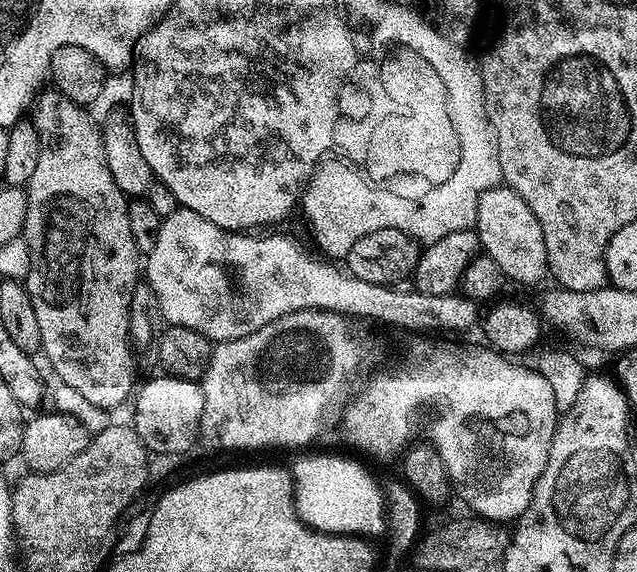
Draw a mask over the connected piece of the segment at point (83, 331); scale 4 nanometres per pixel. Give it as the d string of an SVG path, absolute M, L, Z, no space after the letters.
M50 87L37 94L32 111L33 108L32 124L38 130L38 138L43 150L40 159L36 159L36 171L32 171L30 182L24 187L26 218L22 223L21 240L25 242L30 252L30 270L27 271L24 284L30 296L32 311L36 311L36 324L40 327L40 339L42 340L41 352L46 353L55 375L59 377L57 380L61 384L72 387L72 391L84 395L84 399L88 399L88 403L107 411L114 411L117 405L122 405L125 401L127 404L136 385L130 365L132 343L129 338L129 305L132 303L134 289L140 284L140 254L136 247L136 239L132 239L132 227L128 227L128 198L120 191L120 187L116 187L116 183L112 179L112 171L108 171L106 166L101 128L97 124L94 126L93 119L86 114L89 112L83 106L72 103L72 99L68 99L63 93Z

